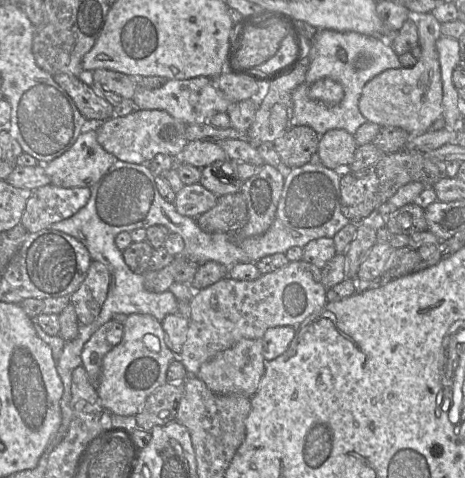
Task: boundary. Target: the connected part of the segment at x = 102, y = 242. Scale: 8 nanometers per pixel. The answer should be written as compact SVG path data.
M116 160L103 176L90 187L91 195L88 202L77 213L70 218L50 225L51 229L66 233L80 241L88 250L90 257L94 261L104 264L110 273L110 283L107 297L103 303L97 318L88 325L79 323L78 335L75 339L60 343L50 343L37 332L37 335L51 348L52 355L56 361L57 373L63 384L63 391L71 392L72 373L75 368L81 366L81 353L85 343L104 323L111 320L117 313L148 314L161 322L167 315L174 314L180 310L180 303L170 290L162 293L152 293L145 289L143 275L132 272L123 260L122 251L115 245L115 237L121 232L131 232L135 229L147 229L154 225L164 225L171 233L179 234L184 241L185 258L197 262L199 265L214 261L231 267L236 263L256 263L259 259L275 254L283 253L291 247L303 248L312 240L318 238L333 238L335 234L345 225L350 223L341 211L340 204L340 172L325 167L322 164L306 163L303 166L292 168L288 176L285 177L281 197L278 201L275 219L271 227L263 234L249 238L238 238L236 234L227 233L206 233L200 229L196 219L183 216L178 213L174 203L167 202L158 191L155 183L155 176L147 164L135 164Z

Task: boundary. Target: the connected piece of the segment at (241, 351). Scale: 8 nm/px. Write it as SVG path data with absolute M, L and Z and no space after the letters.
M242 339L201 365L196 377L215 394L240 394L251 398L259 388L265 373L262 339Z

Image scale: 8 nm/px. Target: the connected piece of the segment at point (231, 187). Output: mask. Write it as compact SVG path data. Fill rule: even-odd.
M231 161L225 162L222 171L219 173L215 170L216 166L208 165L201 170L200 184L216 196L239 192L244 181L241 181L236 176L234 163Z

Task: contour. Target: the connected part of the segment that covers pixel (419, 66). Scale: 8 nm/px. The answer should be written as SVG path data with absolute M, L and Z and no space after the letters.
M431 13L416 17L420 58L412 67L387 69L373 77L363 87L358 104L361 114L368 122L380 127L400 127L410 135L428 131L430 125L443 113L442 78L436 49L436 42L441 36L441 23Z

